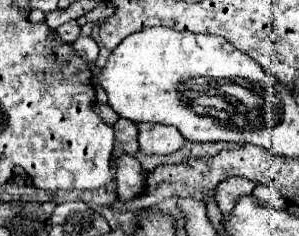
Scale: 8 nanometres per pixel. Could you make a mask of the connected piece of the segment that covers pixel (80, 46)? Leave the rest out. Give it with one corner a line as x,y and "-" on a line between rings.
80,36
78,40
73,42
73,46
82,58
94,64
94,66
92,66
92,72
94,74
99,73
101,68
95,66
99,55
99,47
96,42
90,36

